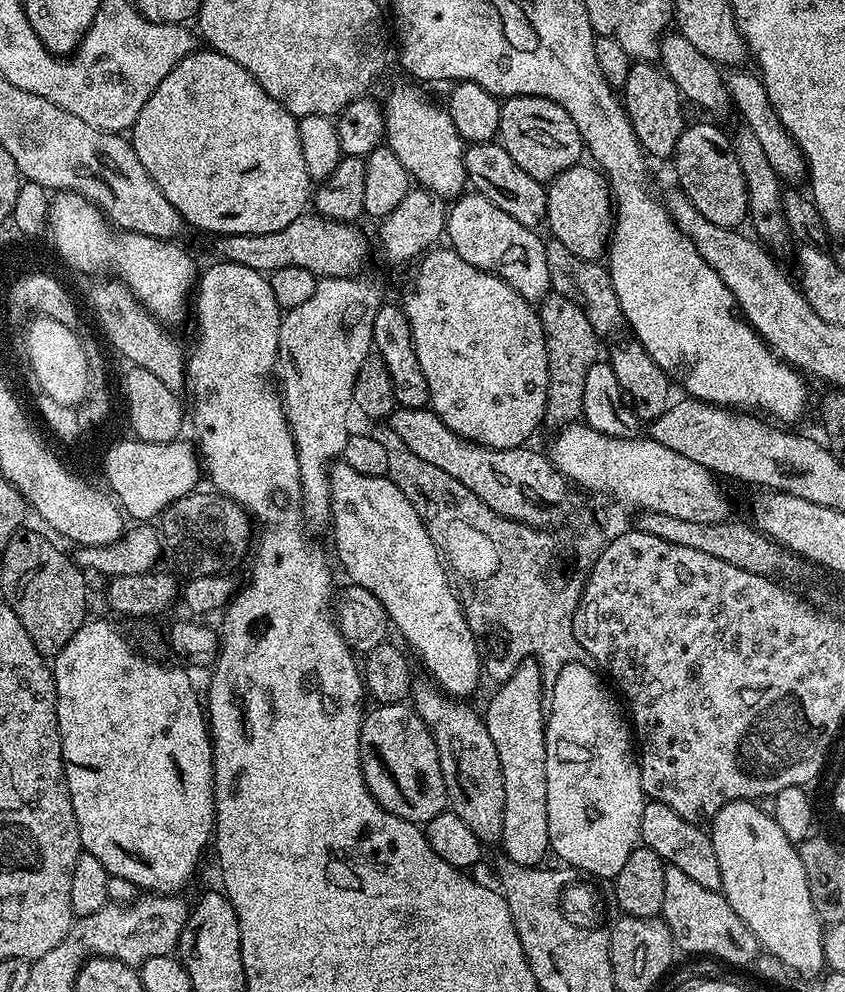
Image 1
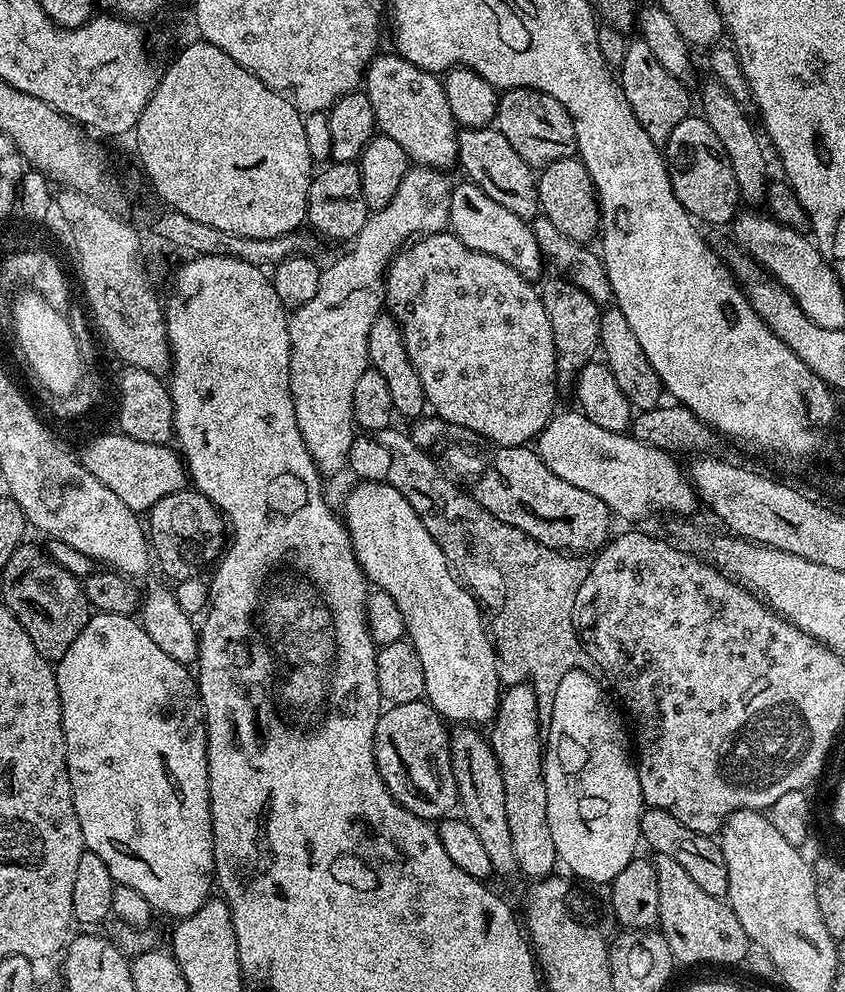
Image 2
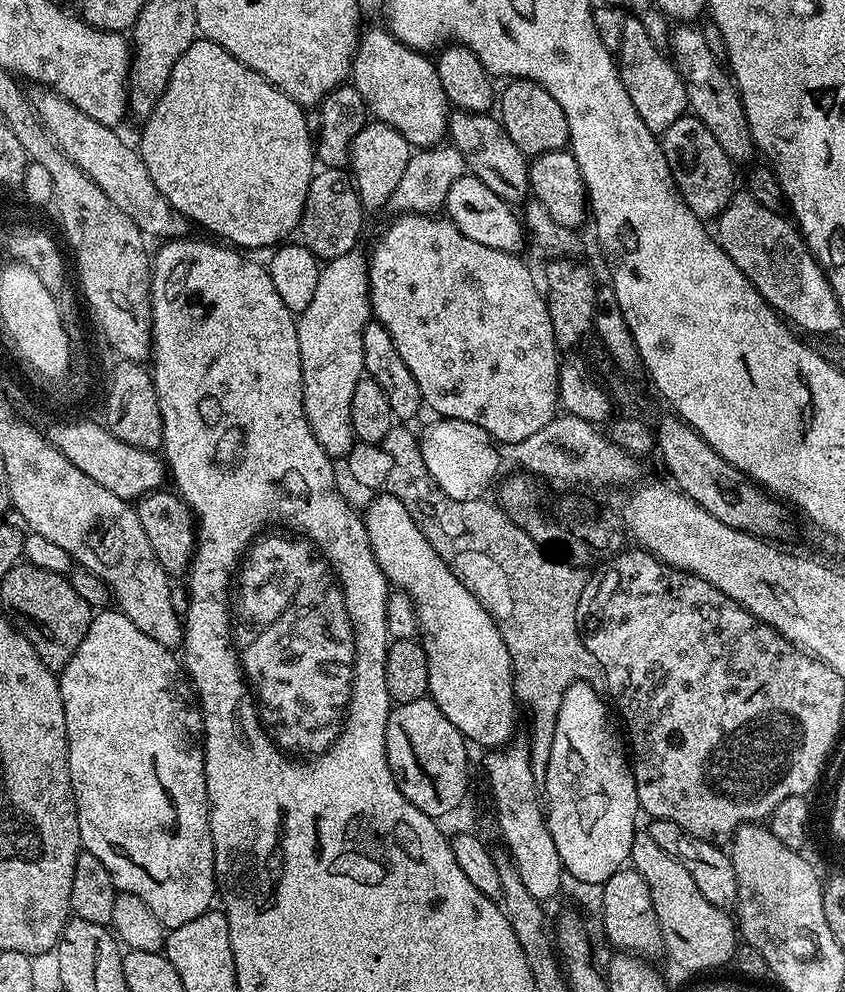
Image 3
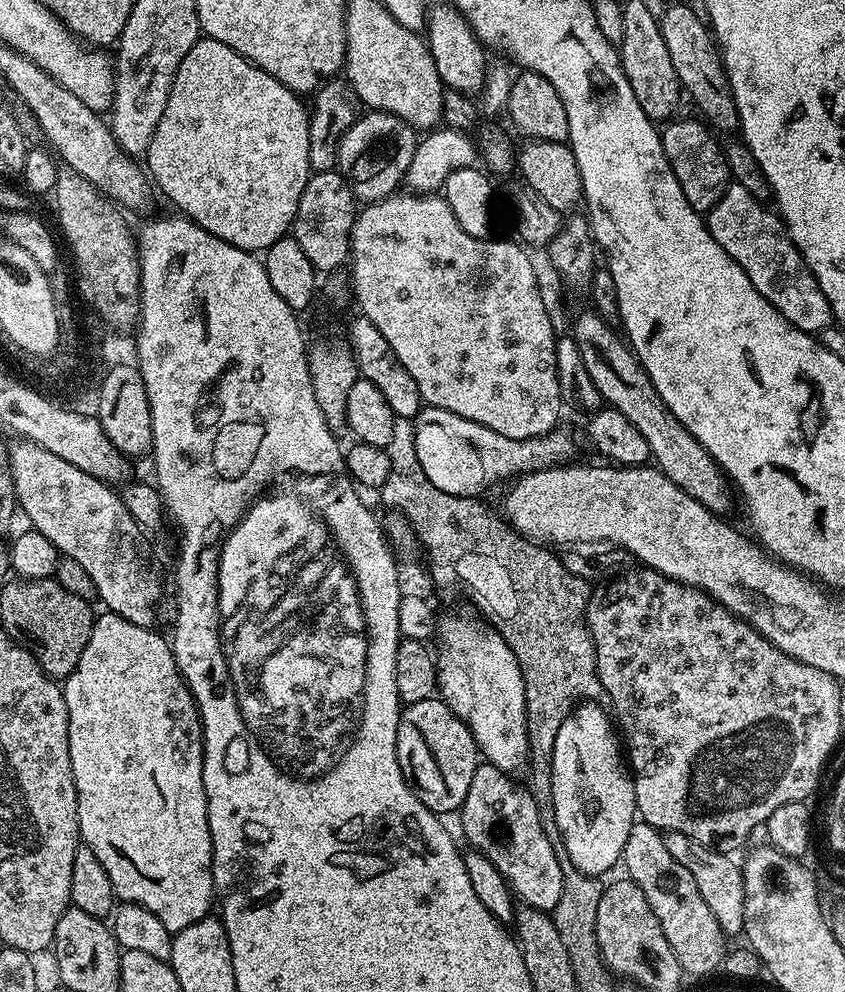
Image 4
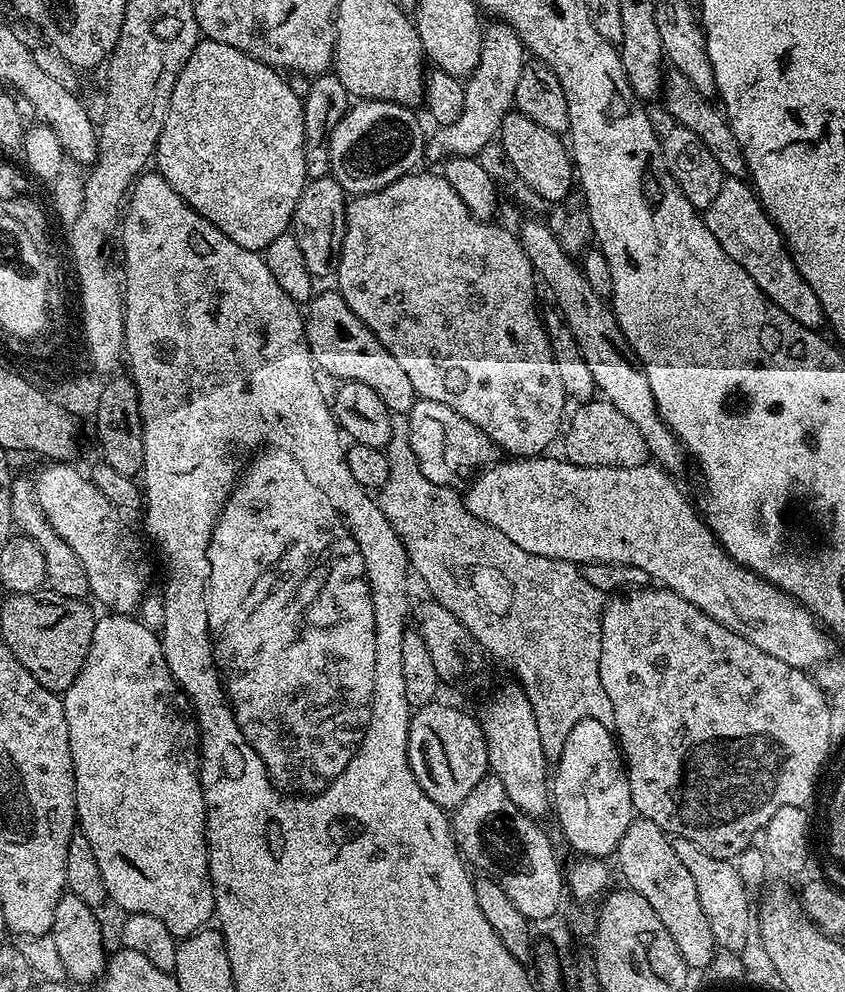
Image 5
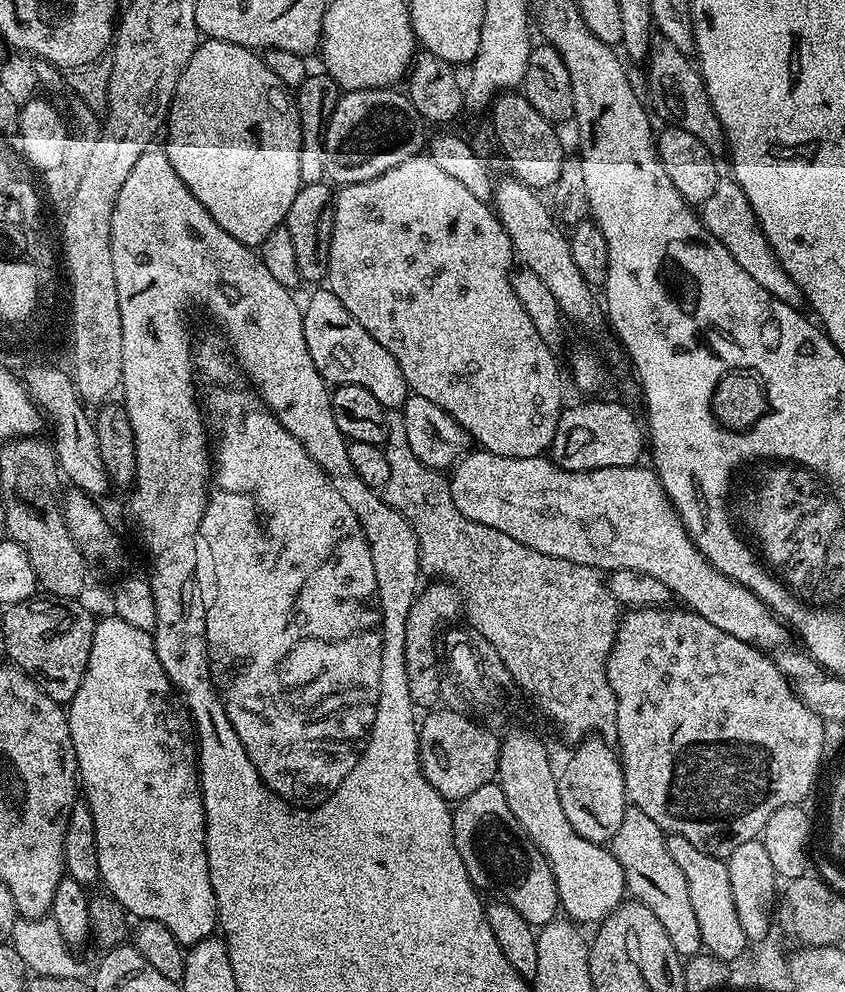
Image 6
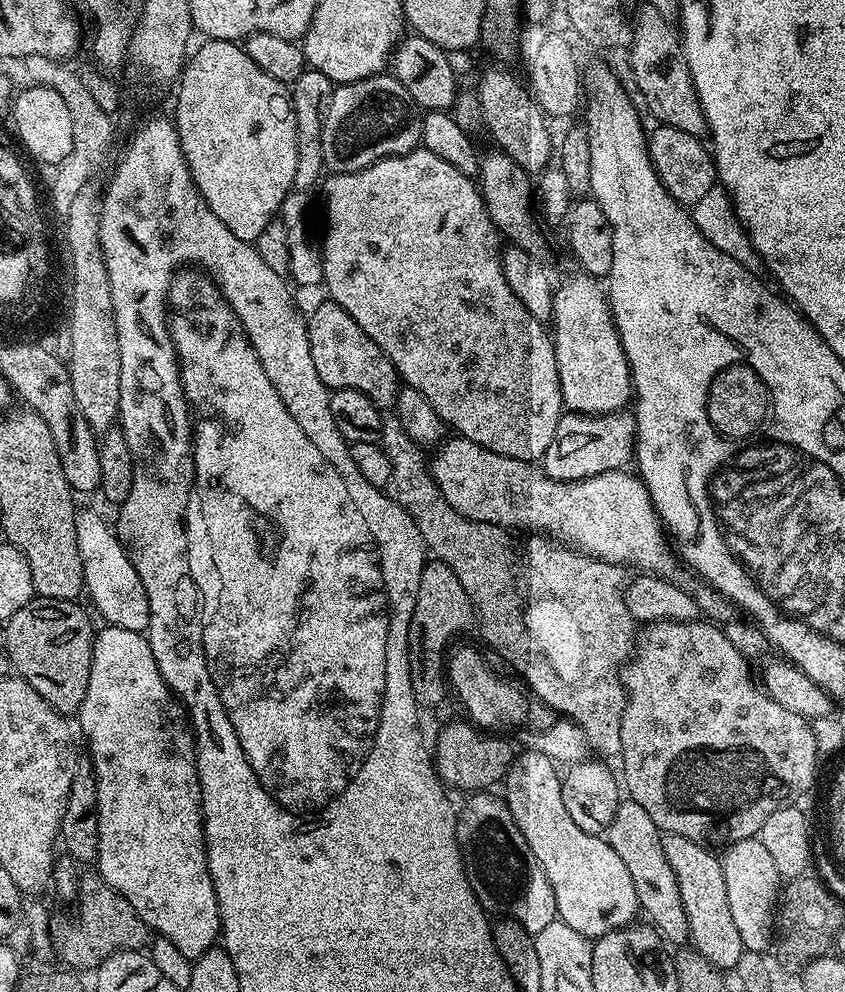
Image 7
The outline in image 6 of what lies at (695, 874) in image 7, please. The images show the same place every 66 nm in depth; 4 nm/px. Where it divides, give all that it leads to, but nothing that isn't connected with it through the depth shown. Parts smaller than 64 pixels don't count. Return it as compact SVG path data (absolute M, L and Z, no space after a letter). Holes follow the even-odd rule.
M669 835L668 849L670 858L678 862L678 870L686 874L686 886L690 886L690 902L698 917L698 934L702 934L703 951L719 960L733 962L749 948L750 943L736 909L727 863L721 857L698 850L698 846L694 846L694 842L690 842L685 836Z

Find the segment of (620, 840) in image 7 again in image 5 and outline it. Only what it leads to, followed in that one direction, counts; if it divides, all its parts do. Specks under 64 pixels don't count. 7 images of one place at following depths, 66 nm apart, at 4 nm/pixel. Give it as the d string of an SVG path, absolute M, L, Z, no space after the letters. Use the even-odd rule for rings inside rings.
M633 818L626 834L622 834L622 842L618 842L615 860L624 875L623 883L650 902L654 914L658 914L658 922L666 926L674 946L678 946L678 954L682 954L689 969L707 969L718 951L716 939L710 931L710 922L706 922L702 902L698 902L698 886L694 886L694 877L690 875L690 870L686 870L686 866L682 866L682 858L674 854L668 833L654 826L654 822Z

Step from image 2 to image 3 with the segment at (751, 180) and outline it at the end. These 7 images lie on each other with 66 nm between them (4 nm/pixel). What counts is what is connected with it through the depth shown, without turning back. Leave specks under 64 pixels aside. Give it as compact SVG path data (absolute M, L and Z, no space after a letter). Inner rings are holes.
M680 22L670 32L670 59L675 64L682 82L686 86L686 98L688 99L688 112L697 116L714 134L718 146L726 150L733 165L747 165L753 155L757 155L758 149L754 138L750 134L750 126L746 122L746 110L742 106L740 92L736 88L736 81L732 79L727 67L714 54L710 54L709 47L703 37L703 30L692 22Z

